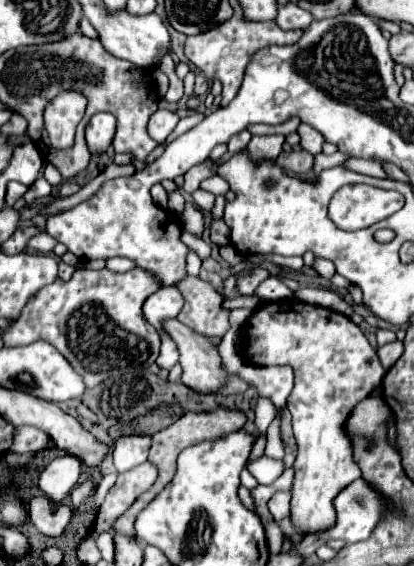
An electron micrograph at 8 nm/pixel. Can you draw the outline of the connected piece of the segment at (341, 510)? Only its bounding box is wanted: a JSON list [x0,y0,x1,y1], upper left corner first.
[324,479,386,543]

